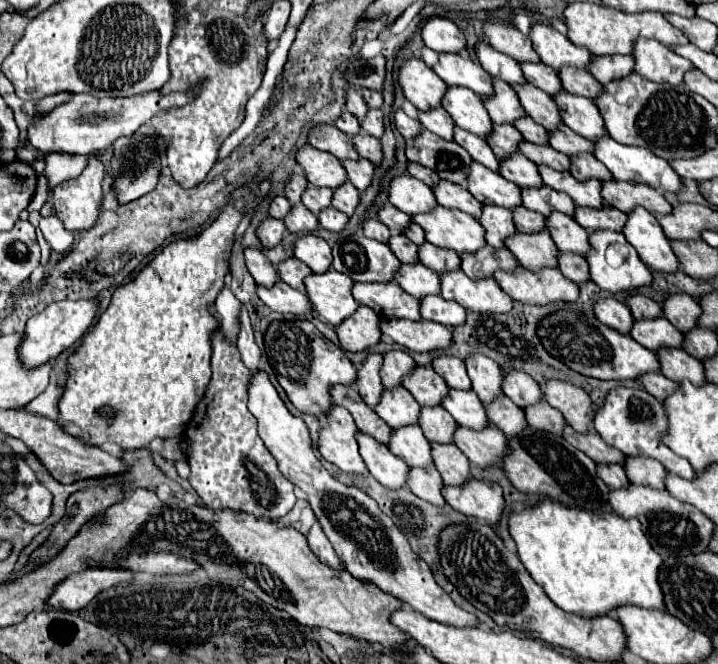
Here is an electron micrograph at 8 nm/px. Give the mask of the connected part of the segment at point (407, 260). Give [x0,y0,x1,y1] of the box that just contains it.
[389,235,419,265]

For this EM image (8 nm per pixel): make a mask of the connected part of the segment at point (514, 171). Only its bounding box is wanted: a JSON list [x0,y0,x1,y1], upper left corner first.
[501,153,543,189]

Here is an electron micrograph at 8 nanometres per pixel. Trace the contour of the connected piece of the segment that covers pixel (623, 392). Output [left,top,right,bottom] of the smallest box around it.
[593,387,695,481]

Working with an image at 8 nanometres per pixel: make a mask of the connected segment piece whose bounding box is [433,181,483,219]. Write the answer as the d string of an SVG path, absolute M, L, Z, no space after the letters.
M439 181L439 185L433 187L433 193L437 197L437 203L447 209L457 209L457 211L469 213L475 219L479 219L483 213L483 205L475 197L471 197L471 193L461 185L453 185L449 181Z

